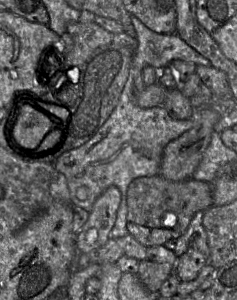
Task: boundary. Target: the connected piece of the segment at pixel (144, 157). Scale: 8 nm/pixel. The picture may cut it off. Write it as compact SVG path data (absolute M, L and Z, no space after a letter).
M128 75L127 81L125 83L125 86L123 88L123 91L119 97L119 100L117 102L117 105L115 106L114 110L112 111L112 113L110 114L110 116L107 118L107 120L97 129L97 131L93 134L93 136L83 145L79 146L78 148L69 150L69 151L65 151L63 153L61 153L60 155L57 156L57 154L49 156L49 160L45 160L45 161L50 161L52 162L53 166L55 167L55 169L62 173L67 181L67 186L69 189L69 193L70 193L70 203L73 207L79 207L82 208L86 211L90 211L95 200L110 186L115 186L117 187L120 192L121 192L121 202L120 202L120 206L118 208L117 214L116 214L116 219L115 219L115 223L112 227L112 229L109 232L109 238L115 238L118 239L120 237L125 237L128 234L127 231L127 201L126 201L126 193L127 193L127 188L129 186L129 183L134 180L135 178L138 177L144 177L144 176L155 176L159 174L159 170L160 170L160 164L161 164L161 160L162 160L162 155L163 155L163 151L165 146L172 140L178 138L179 136L181 136L183 133L185 133L186 131L190 130L193 127L193 120L192 118L188 118L188 119L183 119L183 120L177 120L174 119L169 113L168 110L165 109L164 106L155 106L155 107L148 107L148 108L142 108L140 106L138 106L138 104L136 103L136 99L135 99L135 92L134 89L132 87L132 78L131 75Z

